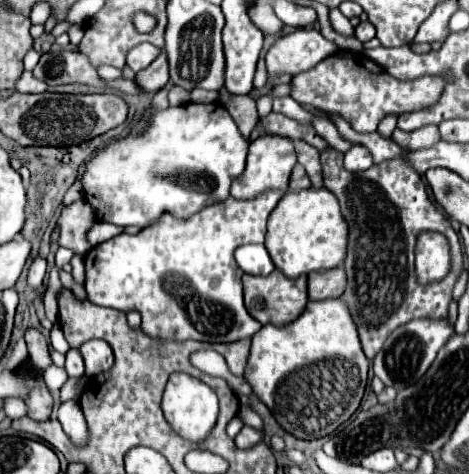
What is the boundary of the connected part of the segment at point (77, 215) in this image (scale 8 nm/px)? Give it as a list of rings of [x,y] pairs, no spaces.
[[[84,199],[72,203],[70,207],[62,209],[62,215],[58,219],[60,223],[60,245],[72,249],[76,255],[84,257],[92,245],[88,243],[88,231],[96,223],[94,209],[90,209],[90,203]]]

